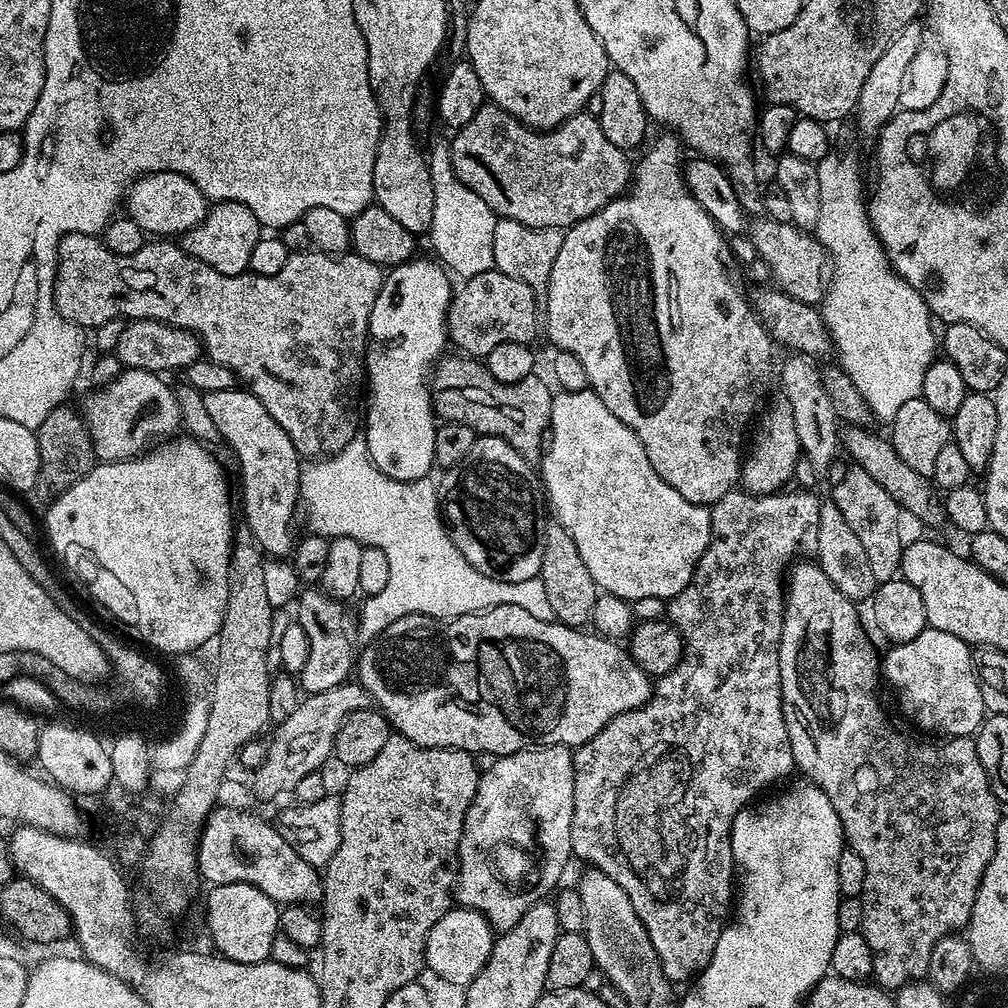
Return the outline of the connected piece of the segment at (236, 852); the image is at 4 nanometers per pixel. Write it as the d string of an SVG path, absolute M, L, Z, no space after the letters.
M213 808L208 819L205 820L203 828L198 833L196 845L196 867L199 875L209 880L209 885L218 884L249 884L262 894L270 897L277 906L289 904L302 904L305 906L316 906L322 900L322 876L315 868L311 868L299 854L292 849L282 838L280 829L268 824L260 816L251 816L240 808Z

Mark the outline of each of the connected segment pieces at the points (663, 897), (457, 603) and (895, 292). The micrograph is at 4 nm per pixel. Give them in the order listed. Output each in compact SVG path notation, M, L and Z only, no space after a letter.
M733 490L711 505L712 537L706 550L701 554L689 582L677 596L666 604L666 616L684 640L686 658L673 672L667 672L655 681L652 695L640 708L618 714L594 738L579 745L572 752L574 768L574 814L572 815L572 851L598 871L606 873L619 884L624 885L626 894L648 932L648 938L660 960L660 966L669 981L691 981L708 964L714 954L714 946L720 931L726 926L730 916L730 905L734 900L734 865L732 862L732 827L734 818L742 809L749 807L752 800L763 788L771 786L775 780L794 772L792 747L788 741L788 731L784 721L784 709L780 697L780 635L784 625L784 598L786 595L786 569L797 558L815 553L820 521L821 501L804 490L781 491L771 496L754 496L751 492Z
M357 438L351 440L341 452L337 452L334 456L325 456L323 458L313 459L311 462L305 463L300 469L300 499L302 501L302 512L308 515L308 524L313 533L318 536L326 536L335 538L337 536L345 536L346 538L354 538L361 546L377 547L386 554L389 562L390 576L387 579L386 588L382 595L384 602L384 620L391 622L402 618L403 616L431 616L433 618L451 618L453 616L465 616L471 612L482 612L486 608L494 606L502 606L509 604L510 606L522 606L522 610L530 610L530 614L534 614L534 618L539 620L556 620L554 610L550 610L550 598L546 598L546 586L542 586L542 582L537 578L535 580L527 580L526 582L498 582L494 578L486 578L486 574L482 574L478 570L474 570L474 566L470 566L470 562L466 562L466 558L462 558L462 554L454 546L454 542L448 537L448 529L442 519L442 508L438 503L438 488L431 484L431 479L422 480L392 480L386 474L382 474L372 465L372 459L368 457L368 446L363 439Z
M852 148L829 151L816 164L816 169L822 210L818 214L814 235L830 257L831 264L830 279L826 284L824 299L819 305L820 317L824 319L824 325L832 339L835 359L866 400L873 417L877 421L880 419L890 422L905 402L920 396L922 378L926 378L926 370L938 352L938 336L937 333L936 336L932 333L934 320L918 290L907 284L889 264L884 247L880 245L868 220L866 188L864 192L860 185L859 154Z

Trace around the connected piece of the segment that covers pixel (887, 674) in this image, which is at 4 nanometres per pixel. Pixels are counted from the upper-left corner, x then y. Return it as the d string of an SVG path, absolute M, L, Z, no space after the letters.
M926 627L918 638L905 644L889 647L889 652L882 656L882 676L896 687L896 696L900 699L900 708L920 728L929 728L940 732L941 737L971 737L983 725L986 709L982 702L982 690L978 686L973 649L962 638L946 630Z

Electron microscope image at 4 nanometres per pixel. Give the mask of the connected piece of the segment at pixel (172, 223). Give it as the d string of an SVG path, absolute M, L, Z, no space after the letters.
M151 172L132 181L126 192L126 204L127 200L127 219L138 222L142 231L151 235L153 232L156 238L183 237L185 232L203 222L210 207L208 197L198 190L195 182L177 172Z

